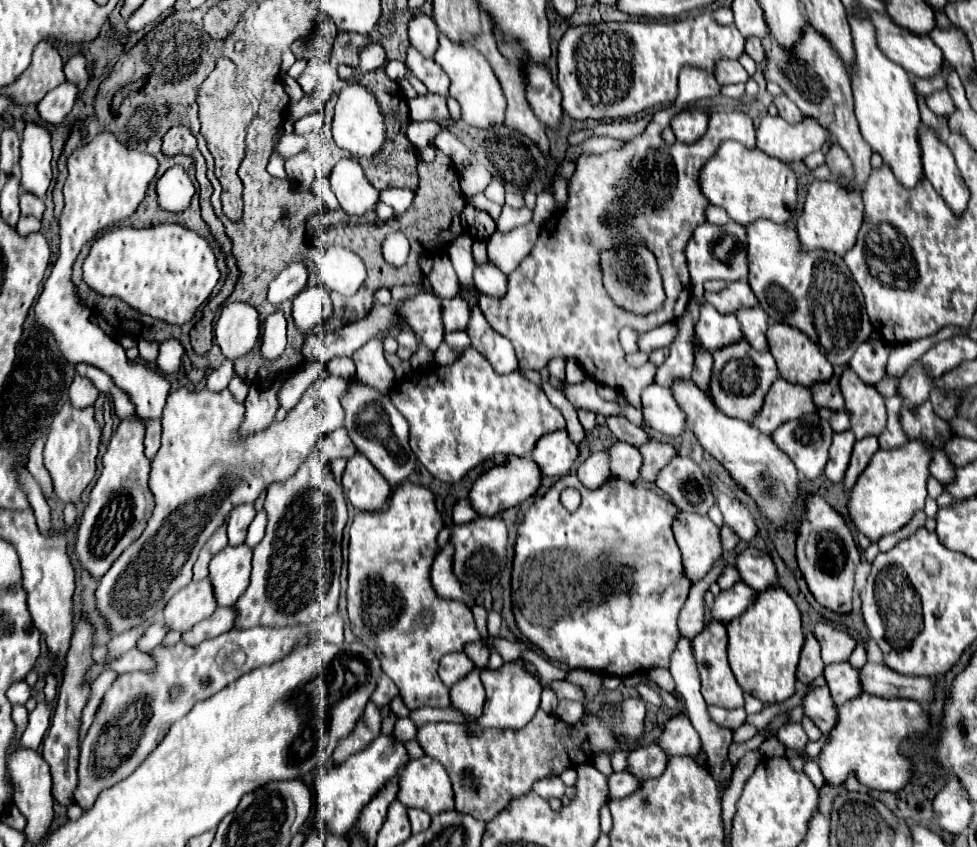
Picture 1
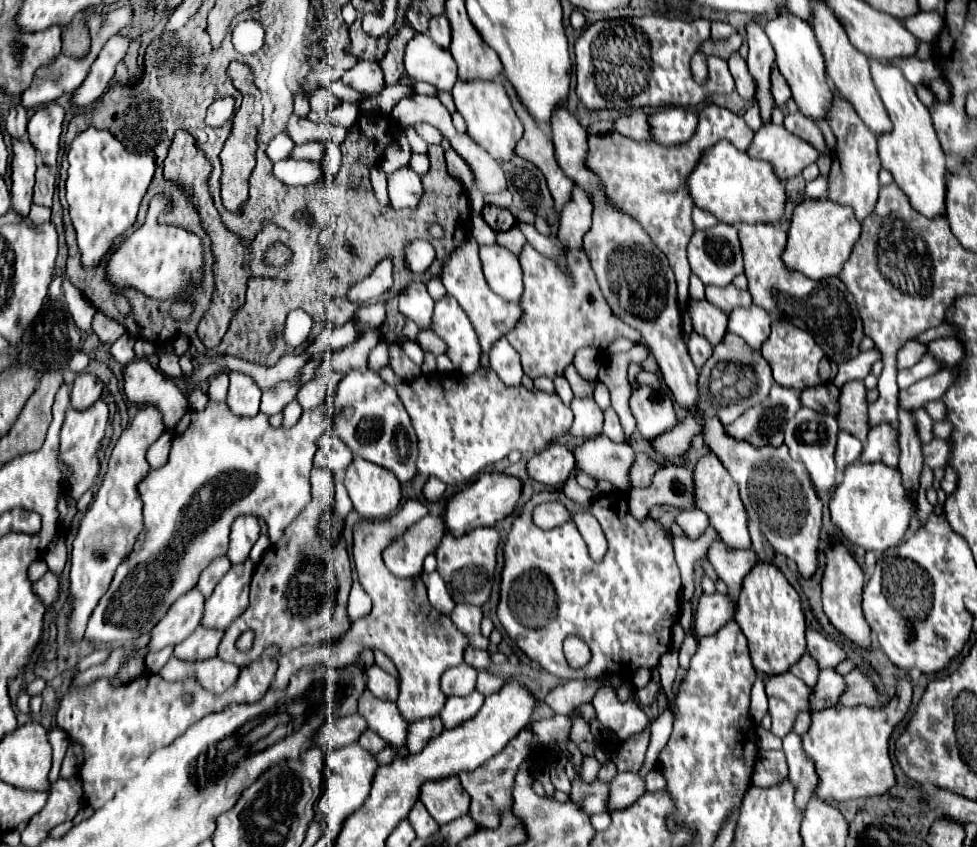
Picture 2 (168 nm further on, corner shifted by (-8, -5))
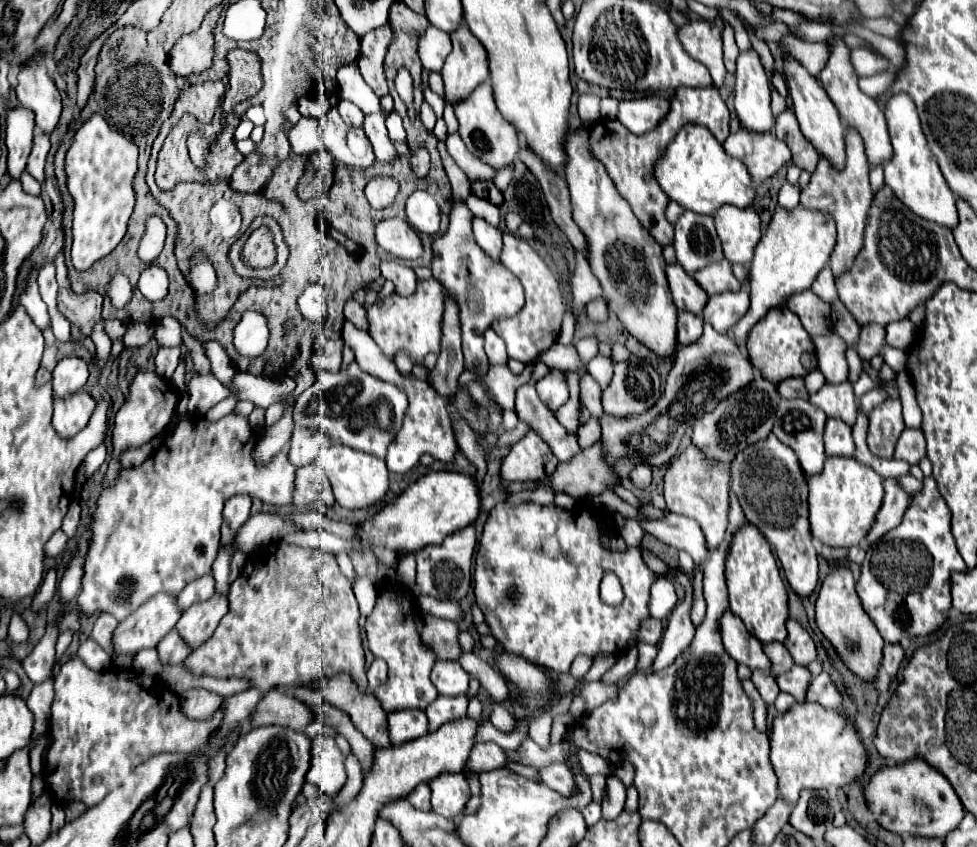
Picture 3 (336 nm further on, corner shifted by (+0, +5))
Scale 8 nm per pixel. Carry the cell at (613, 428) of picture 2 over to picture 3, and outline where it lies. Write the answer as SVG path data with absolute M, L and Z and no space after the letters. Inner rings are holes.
M590 373L580 375L580 403L590 411L592 417L600 417L604 413L600 403L600 391L600 385L592 379Z

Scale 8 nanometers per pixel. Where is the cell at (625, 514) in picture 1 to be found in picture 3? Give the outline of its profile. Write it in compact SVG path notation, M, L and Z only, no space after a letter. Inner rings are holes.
M524 501L516 507L500 503L490 511L478 541L474 595L480 611L484 613L486 625L508 653L524 655L528 661L550 671L568 673L576 655L620 655L624 649L634 645L634 635L640 629L640 621L648 617L648 599L654 573L644 565L636 547L630 547L626 553L616 553L602 547L598 541L598 527L600 523L588 505L562 509L556 505L540 507L538 503ZM604 571L614 571L624 587L626 597L618 607L602 603L598 595L598 585Z

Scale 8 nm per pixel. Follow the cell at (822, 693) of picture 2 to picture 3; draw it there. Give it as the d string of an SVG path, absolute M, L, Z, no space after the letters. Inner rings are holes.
M794 665L790 671L782 673L776 677L776 683L780 687L780 691L784 693L790 693L796 701L804 701L804 687L808 687L810 683L810 671L806 667L800 667L800 665Z

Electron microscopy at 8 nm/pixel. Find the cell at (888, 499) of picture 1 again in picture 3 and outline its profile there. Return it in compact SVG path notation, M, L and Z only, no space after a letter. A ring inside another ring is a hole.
M828 457L824 469L818 475L808 475L808 511L812 537L828 547L852 547L858 545L868 527L872 527L876 511L880 509L884 491L882 479L870 467L864 467L852 457Z

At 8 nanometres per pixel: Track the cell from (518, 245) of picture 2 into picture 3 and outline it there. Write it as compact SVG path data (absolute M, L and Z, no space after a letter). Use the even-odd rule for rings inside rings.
M470 193L470 197L466 199L466 205L468 205L468 209L470 209L476 217L484 217L484 219L488 219L488 223L492 223L492 225L498 227L498 223L500 223L500 211L498 211L496 205L492 205L492 203L486 201L486 199L476 197L474 193Z

